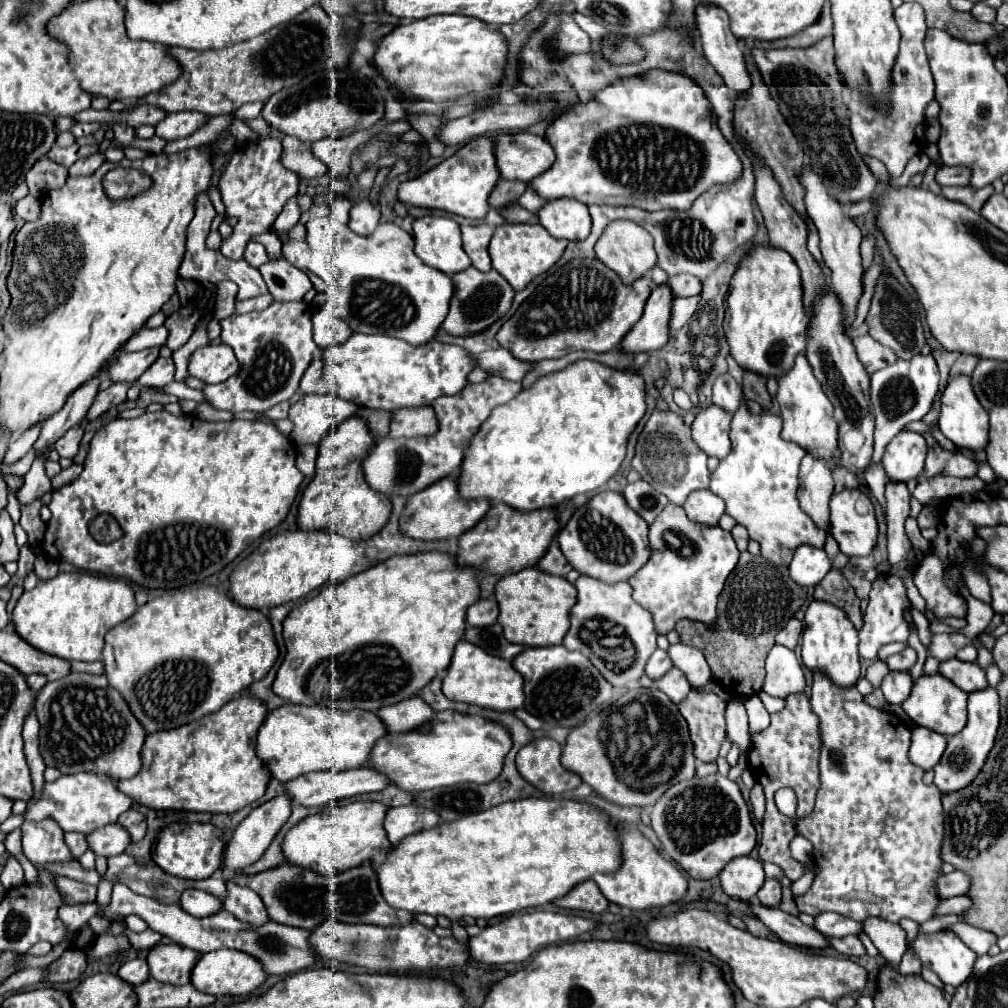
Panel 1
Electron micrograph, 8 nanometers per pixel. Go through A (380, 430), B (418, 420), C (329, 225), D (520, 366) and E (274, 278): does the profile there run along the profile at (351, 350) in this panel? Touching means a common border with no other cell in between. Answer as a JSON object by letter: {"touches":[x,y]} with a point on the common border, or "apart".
{"A":{"touches":[375,409]},"B":{"touches":[412,407]},"C":{"touches":[395,337]},"D":{"touches":[476,361]},"E":"apart"}

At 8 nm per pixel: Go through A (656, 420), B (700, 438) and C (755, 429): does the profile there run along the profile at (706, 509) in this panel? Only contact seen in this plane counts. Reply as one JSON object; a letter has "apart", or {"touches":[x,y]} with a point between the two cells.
{"A":{"touches":[693,493]},"B":"apart","C":{"touches":[720,498]}}

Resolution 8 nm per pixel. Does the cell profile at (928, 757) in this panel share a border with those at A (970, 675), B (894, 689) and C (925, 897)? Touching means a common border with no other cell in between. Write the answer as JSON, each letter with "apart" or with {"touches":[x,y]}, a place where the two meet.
{"A":"apart","B":"apart","C":{"touches":[908,751]}}

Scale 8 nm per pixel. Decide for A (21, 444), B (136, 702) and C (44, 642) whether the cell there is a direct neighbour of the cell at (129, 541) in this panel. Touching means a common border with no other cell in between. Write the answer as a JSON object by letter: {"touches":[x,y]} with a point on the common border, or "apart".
{"A":"apart","B":{"touches":[185,588]},"C":{"touches":[107,575]}}

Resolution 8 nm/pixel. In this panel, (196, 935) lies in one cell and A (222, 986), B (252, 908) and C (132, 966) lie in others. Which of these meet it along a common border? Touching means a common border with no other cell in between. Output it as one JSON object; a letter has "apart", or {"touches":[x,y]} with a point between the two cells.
{"A":{"touches":[242,952]},"B":{"touches":[244,920]},"C":"apart"}

